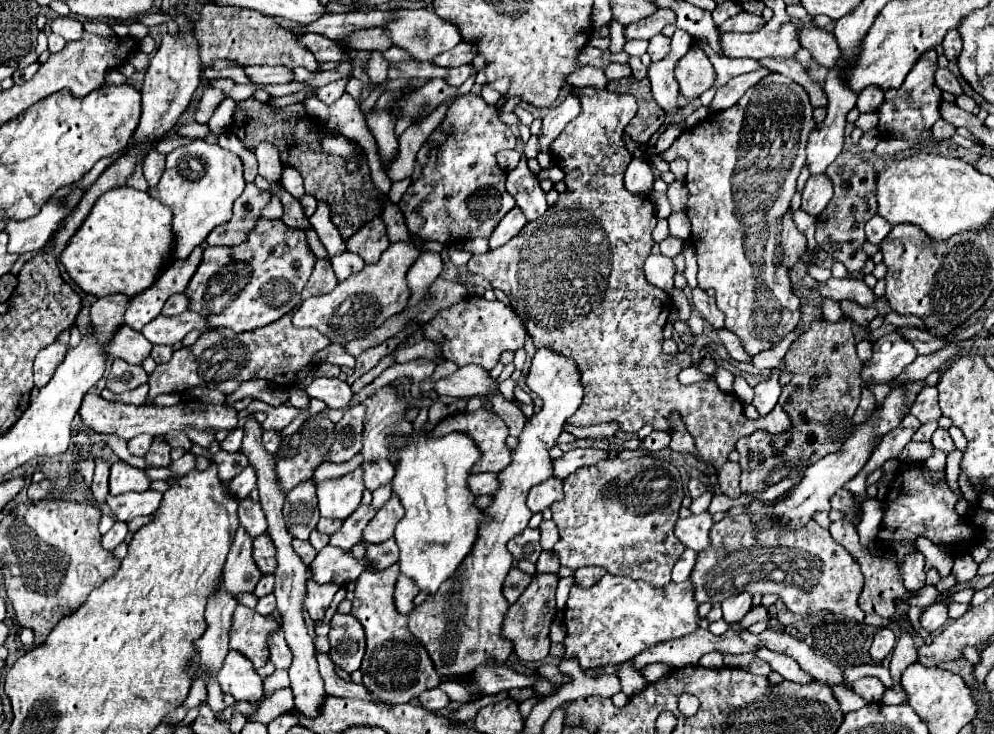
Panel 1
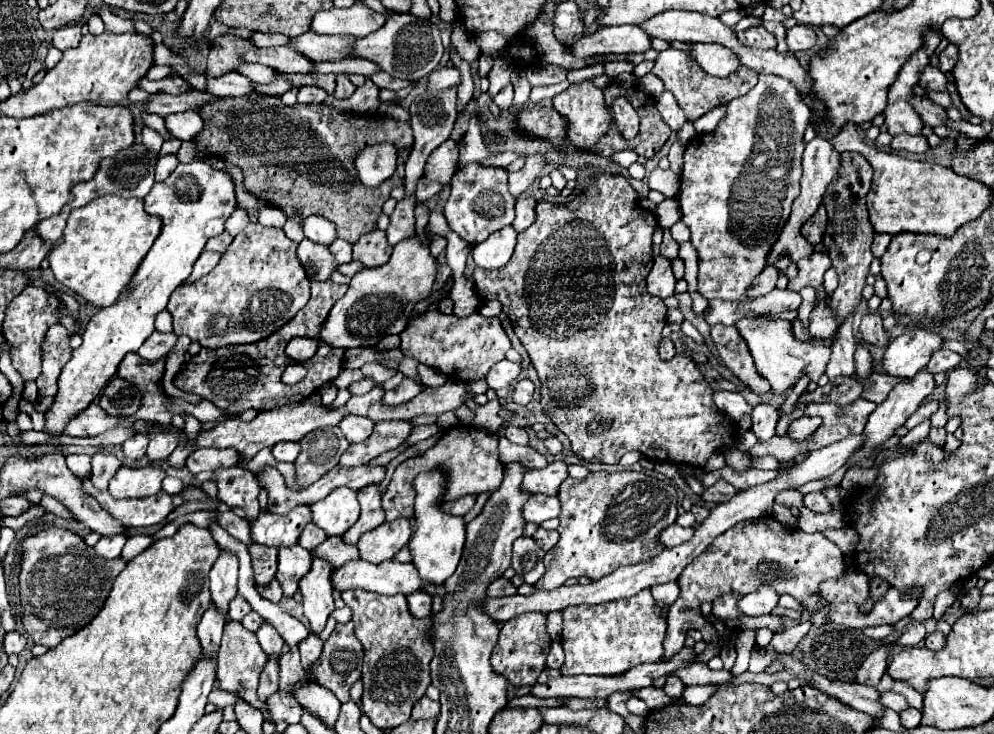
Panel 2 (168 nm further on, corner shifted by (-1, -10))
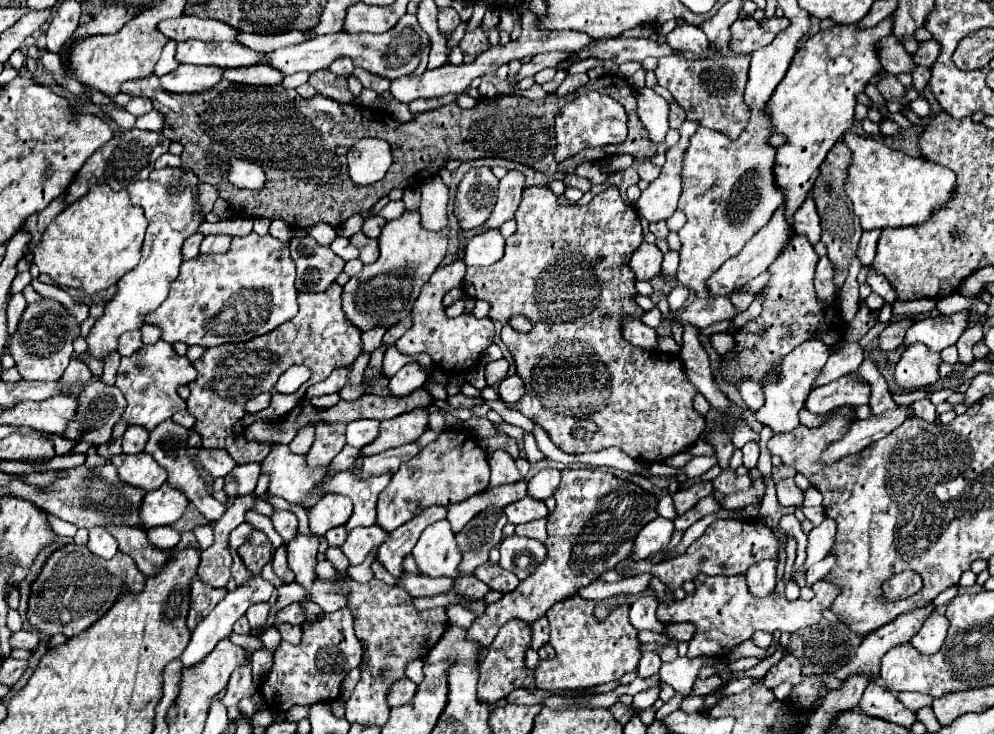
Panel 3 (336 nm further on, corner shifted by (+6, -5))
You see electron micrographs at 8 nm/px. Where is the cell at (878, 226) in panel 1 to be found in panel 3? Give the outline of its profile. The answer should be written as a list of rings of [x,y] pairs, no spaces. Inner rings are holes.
[[[869,230],[869,232],[863,232],[861,236],[861,242],[859,242],[859,250],[857,250],[857,258],[861,260],[863,266],[869,266],[875,258],[877,250],[877,240],[881,236],[881,230]]]

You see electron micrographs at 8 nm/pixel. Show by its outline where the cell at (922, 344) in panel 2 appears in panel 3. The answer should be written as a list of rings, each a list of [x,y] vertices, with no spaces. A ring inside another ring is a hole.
[[[957,312],[951,316],[935,316],[931,320],[929,318],[919,320],[907,330],[903,346],[899,346],[899,350],[905,350],[907,346],[921,342],[929,350],[941,352],[943,348],[953,346],[965,328],[967,328],[967,312]]]

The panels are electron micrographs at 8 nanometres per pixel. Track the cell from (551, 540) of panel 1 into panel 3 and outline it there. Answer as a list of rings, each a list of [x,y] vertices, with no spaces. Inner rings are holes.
[[[543,518],[543,520],[533,520],[533,522],[527,522],[527,524],[519,524],[515,534],[545,542],[545,538],[547,538],[547,520]]]

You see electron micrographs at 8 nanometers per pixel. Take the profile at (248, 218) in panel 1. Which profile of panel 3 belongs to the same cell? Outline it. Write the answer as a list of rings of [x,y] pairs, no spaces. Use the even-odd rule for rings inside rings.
[[[197,232],[197,234],[193,234],[193,236],[189,236],[185,240],[185,244],[183,244],[183,260],[191,260],[191,258],[195,258],[199,254],[199,244],[201,244],[203,238],[205,236]]]

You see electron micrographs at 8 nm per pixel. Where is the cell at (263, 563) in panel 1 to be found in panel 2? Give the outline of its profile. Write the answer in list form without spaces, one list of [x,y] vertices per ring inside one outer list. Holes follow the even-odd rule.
[[[250,545],[248,547],[250,557],[252,557],[252,567],[254,567],[254,581],[258,585],[268,585],[278,567],[278,549],[276,547],[266,547],[266,545]]]

